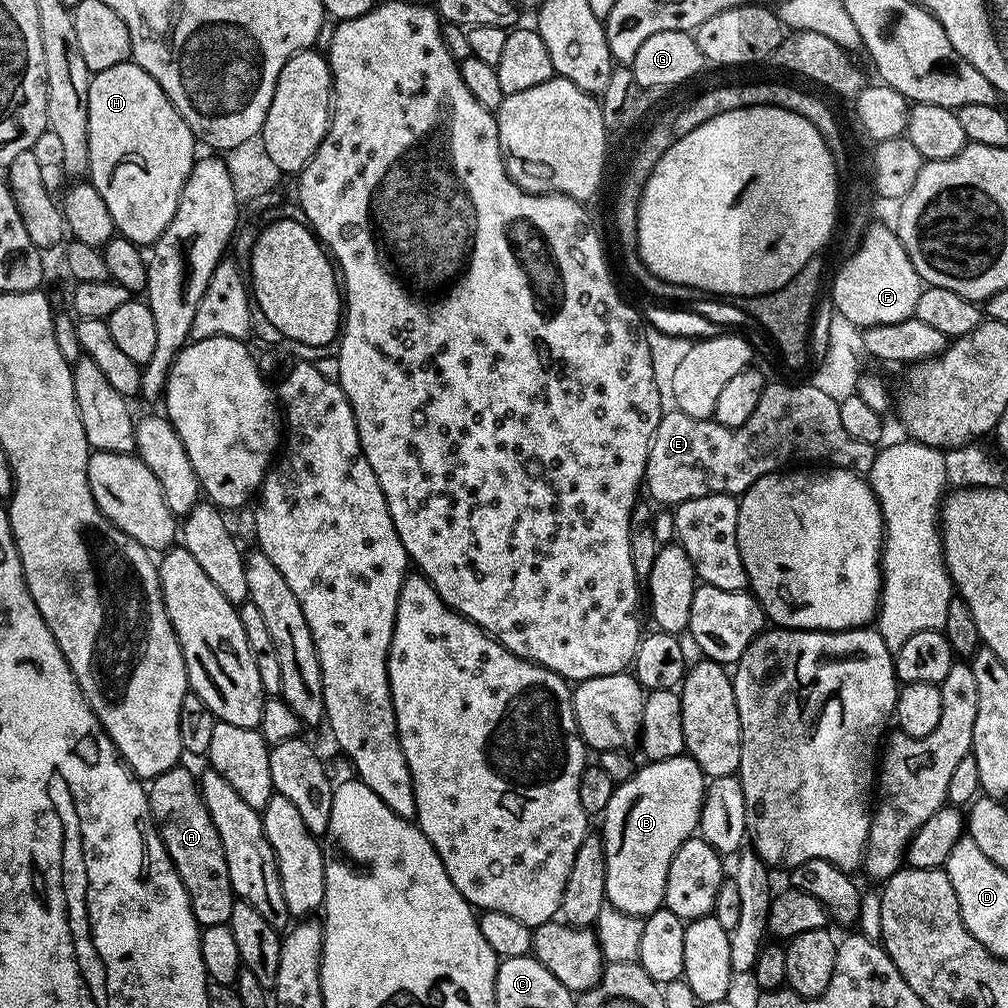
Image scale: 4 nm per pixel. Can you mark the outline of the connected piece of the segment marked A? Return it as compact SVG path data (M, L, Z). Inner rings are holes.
M177 766L158 774L147 785L148 805L156 827L160 829L160 841L186 886L190 898L190 910L196 923L209 928L227 924L230 910L234 910L237 895L232 891L230 870L226 870L226 854L222 850L222 838L210 822L210 814L200 797L197 773L185 766Z

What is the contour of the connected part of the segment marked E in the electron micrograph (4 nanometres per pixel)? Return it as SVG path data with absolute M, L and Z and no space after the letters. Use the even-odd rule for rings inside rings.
M767 383L759 394L754 413L740 427L726 428L715 419L694 419L675 408L669 409L668 413L665 411L652 436L644 471L644 486L652 496L651 501L670 508L690 498L706 497L711 493L740 496L758 478L779 471L794 460L822 460L831 467L850 469L866 476L873 469L877 447L851 437L843 427L839 401L813 384L806 384Z

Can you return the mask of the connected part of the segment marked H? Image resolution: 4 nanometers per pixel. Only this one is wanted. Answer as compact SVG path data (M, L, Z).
M129 62L110 66L110 70L97 72L89 79L88 141L90 142L90 166L88 167L87 179L98 190L98 194L102 194L102 202L106 202L106 210L110 210L110 218L114 218L116 232L125 236L130 242L141 246L155 244L159 236L166 230L166 226L170 226L170 218L174 218L174 210L178 210L178 198L182 194L182 186L186 182L193 164L198 159L198 151L196 152L198 141L193 136L190 126L184 121L182 114L178 114L178 110L162 90L162 86L158 86L158 82L154 82L154 78L150 78L150 74L146 74L146 70L142 70L142 66L138 66L135 62Z

